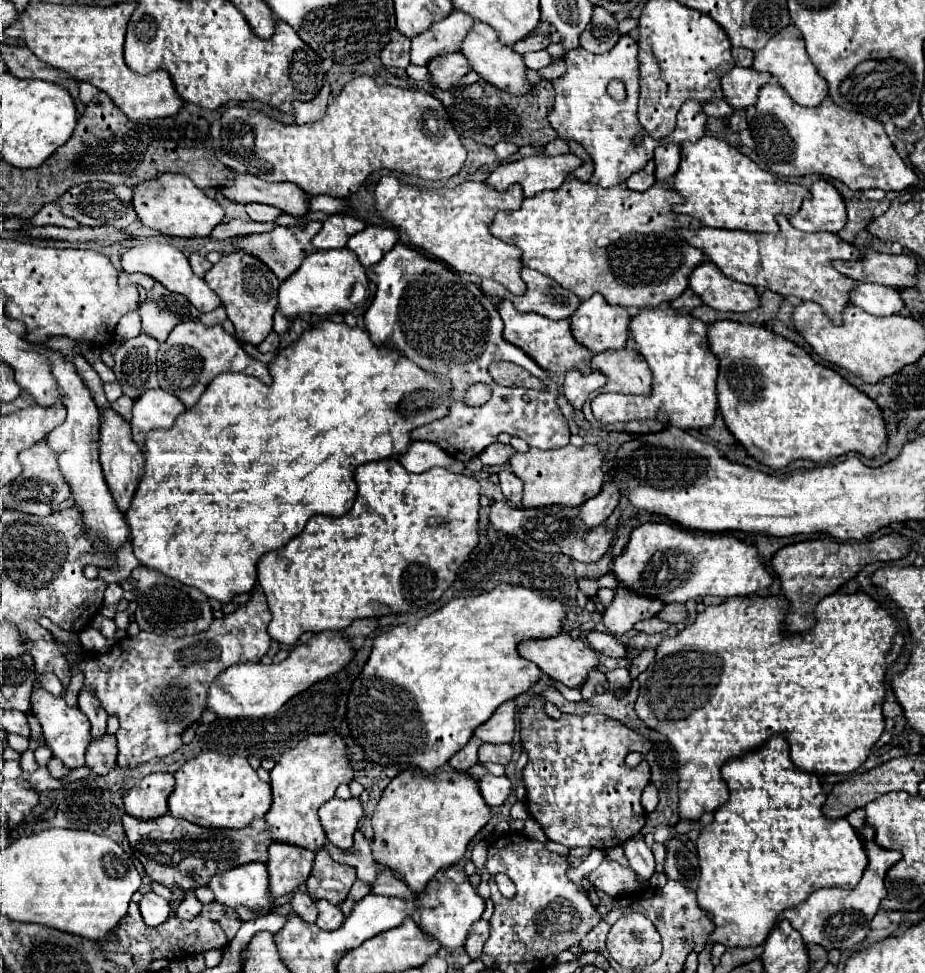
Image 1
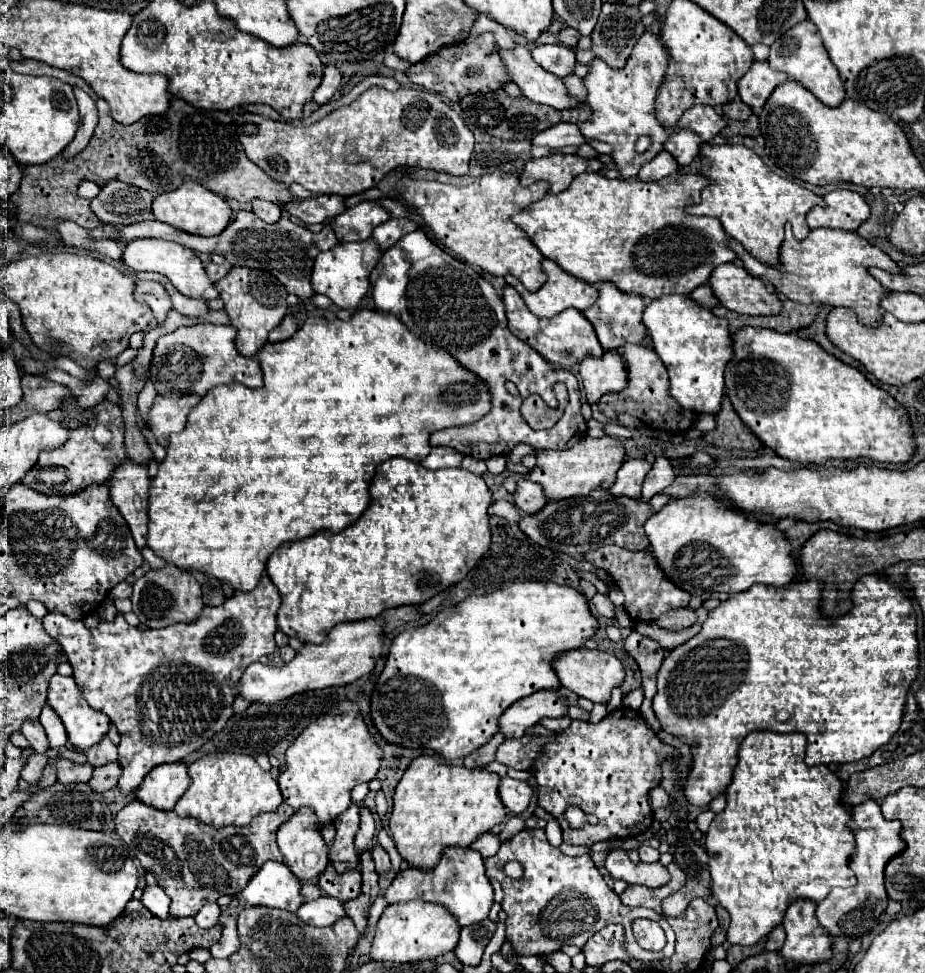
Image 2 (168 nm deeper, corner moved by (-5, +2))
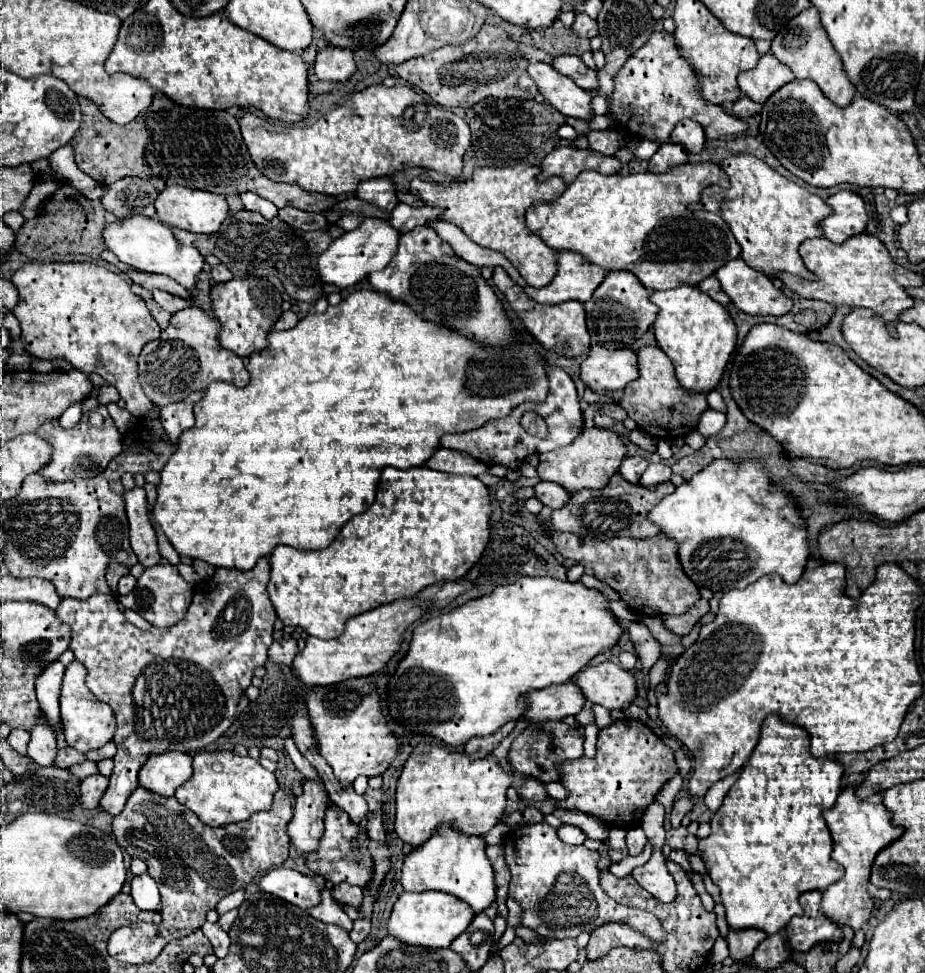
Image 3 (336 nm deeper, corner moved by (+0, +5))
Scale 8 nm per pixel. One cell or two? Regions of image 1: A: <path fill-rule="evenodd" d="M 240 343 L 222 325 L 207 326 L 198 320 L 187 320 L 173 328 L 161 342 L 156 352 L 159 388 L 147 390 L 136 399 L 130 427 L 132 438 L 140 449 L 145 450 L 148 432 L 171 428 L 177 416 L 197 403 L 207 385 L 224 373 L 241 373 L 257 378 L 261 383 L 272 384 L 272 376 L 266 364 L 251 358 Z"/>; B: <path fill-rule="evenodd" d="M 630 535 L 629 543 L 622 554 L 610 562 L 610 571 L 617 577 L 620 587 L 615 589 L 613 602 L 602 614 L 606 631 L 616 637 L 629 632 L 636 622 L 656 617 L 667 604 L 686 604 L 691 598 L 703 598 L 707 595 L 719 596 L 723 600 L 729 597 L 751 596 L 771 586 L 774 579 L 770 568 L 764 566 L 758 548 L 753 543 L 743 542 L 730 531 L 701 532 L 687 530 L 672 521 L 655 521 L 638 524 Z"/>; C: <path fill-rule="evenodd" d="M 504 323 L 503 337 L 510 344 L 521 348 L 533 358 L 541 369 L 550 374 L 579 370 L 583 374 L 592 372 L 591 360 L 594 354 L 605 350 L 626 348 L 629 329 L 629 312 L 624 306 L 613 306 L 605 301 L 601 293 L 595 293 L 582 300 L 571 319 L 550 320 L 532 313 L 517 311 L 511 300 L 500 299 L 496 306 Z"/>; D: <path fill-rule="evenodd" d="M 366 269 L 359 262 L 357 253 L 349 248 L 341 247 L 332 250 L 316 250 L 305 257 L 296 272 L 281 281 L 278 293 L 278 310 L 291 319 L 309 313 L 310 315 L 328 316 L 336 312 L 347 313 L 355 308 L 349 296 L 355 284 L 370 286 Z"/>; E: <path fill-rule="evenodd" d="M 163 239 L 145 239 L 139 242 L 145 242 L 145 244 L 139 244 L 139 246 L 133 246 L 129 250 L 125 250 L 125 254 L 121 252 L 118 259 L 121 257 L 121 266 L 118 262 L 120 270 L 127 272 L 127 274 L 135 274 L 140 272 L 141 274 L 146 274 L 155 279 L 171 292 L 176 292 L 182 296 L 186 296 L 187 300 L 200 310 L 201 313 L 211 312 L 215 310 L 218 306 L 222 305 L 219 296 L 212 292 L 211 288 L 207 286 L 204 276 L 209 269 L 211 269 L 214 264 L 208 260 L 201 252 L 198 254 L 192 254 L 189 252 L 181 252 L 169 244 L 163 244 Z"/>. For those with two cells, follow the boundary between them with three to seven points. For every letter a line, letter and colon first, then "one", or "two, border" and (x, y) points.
A: two, border (160, 386), (162, 389), (172, 393), (186, 408)
B: two, border (620, 587), (629, 587), (635, 592), (647, 597), (660, 599), (666, 604)
C: two, border (570, 319), (572, 335), (594, 353)
D: one
E: two, border (188, 254), (187, 258), (191, 270), (203, 278)

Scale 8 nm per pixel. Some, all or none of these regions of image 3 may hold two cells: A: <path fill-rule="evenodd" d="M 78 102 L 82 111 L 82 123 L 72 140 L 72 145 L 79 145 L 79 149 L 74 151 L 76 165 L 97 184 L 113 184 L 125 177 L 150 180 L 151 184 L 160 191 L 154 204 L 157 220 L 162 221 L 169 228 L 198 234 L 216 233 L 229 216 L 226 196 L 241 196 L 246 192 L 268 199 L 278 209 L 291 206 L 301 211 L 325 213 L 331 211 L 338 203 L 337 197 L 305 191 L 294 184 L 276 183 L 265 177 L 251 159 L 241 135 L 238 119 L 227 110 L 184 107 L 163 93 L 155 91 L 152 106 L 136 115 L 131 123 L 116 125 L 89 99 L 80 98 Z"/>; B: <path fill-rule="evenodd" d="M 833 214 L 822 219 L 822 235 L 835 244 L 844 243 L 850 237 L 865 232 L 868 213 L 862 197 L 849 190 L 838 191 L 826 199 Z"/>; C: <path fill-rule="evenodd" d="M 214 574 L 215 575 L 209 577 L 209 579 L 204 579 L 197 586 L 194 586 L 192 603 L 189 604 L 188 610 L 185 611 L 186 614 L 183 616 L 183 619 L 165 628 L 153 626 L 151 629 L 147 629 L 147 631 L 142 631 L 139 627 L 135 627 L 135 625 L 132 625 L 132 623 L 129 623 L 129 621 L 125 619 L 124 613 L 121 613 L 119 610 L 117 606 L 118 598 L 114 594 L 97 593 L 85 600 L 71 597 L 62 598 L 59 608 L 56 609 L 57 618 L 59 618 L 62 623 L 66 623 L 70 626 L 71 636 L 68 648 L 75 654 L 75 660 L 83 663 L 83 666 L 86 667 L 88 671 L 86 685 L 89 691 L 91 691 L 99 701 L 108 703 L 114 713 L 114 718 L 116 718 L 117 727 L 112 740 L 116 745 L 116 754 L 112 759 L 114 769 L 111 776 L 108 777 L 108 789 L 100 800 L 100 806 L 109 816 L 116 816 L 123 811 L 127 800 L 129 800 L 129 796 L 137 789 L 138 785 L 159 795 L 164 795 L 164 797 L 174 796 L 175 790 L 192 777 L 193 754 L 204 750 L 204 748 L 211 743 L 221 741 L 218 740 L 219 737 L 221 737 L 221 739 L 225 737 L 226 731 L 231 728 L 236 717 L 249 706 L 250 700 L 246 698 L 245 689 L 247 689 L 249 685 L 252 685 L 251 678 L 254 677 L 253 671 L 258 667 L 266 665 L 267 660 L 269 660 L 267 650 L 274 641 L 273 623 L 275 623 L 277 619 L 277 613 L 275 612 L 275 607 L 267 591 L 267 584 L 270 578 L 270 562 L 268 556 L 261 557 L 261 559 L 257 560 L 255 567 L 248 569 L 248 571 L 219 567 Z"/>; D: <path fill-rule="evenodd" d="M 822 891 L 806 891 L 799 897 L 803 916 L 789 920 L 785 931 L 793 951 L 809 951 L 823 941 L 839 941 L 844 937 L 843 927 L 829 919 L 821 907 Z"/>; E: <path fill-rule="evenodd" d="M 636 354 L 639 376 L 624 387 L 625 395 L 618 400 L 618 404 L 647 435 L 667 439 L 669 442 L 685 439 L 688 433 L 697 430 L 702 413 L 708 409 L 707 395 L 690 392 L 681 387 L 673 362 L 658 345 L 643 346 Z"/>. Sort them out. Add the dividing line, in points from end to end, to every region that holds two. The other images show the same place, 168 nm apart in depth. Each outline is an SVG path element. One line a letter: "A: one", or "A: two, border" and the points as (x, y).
A: two, border (160, 192), (166, 186), (176, 183), (225, 196)
B: one
C: two, border (192, 755), (168, 749), (151, 754), (138, 771), (139, 784)
D: one
E: one

